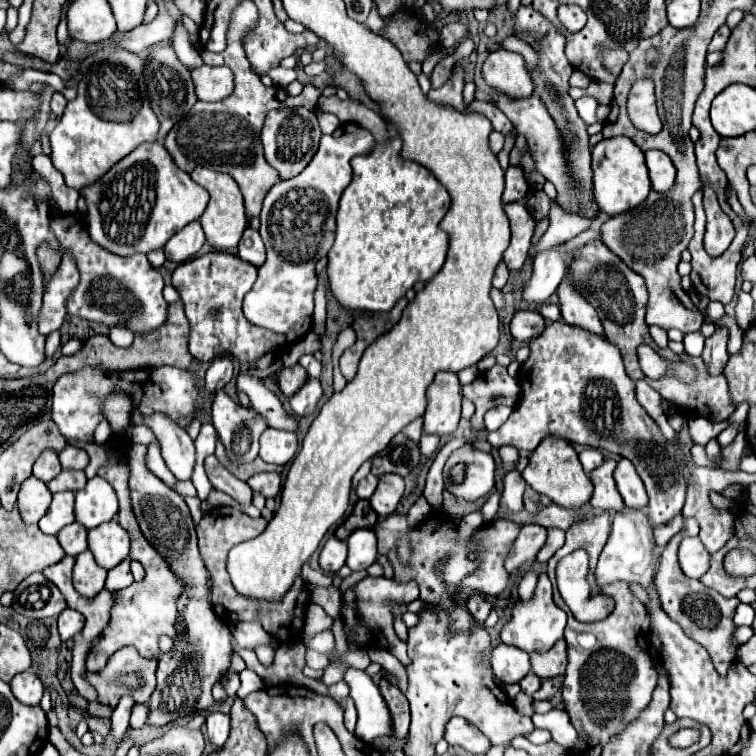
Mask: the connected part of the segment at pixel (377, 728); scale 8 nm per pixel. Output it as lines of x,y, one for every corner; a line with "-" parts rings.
347,667
343,681
349,685
349,695
355,701
359,713
355,735
367,743
377,735
393,735
393,719
389,707
385,705
385,699
373,679
365,671

